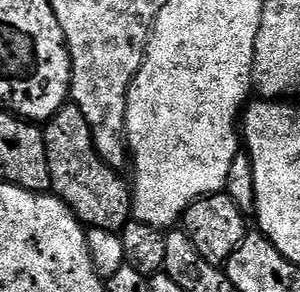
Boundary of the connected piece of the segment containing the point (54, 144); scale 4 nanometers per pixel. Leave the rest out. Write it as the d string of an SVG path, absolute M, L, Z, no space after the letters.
M64 106L53 119L47 120L43 133L56 198L71 207L89 228L123 232L134 215L134 191L129 180L127 183L121 172L96 152L90 121L86 121L82 109Z

